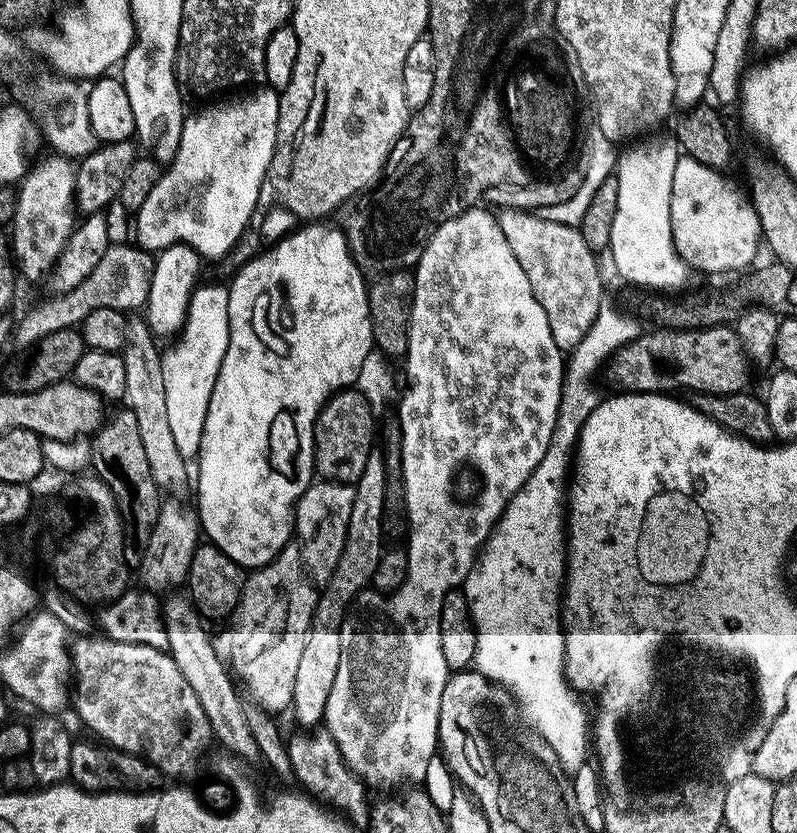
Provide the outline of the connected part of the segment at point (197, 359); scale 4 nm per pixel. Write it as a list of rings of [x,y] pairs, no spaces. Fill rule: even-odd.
[[[201,283],[192,293],[188,303],[188,313],[184,326],[175,337],[172,349],[162,356],[162,382],[166,385],[167,420],[171,433],[174,434],[175,445],[184,460],[192,462],[200,455],[202,446],[202,430],[206,426],[206,410],[210,406],[210,394],[214,394],[214,382],[218,378],[218,370],[222,366],[222,358],[226,358],[226,346],[230,342],[230,318],[228,317],[228,289],[222,283]]]

